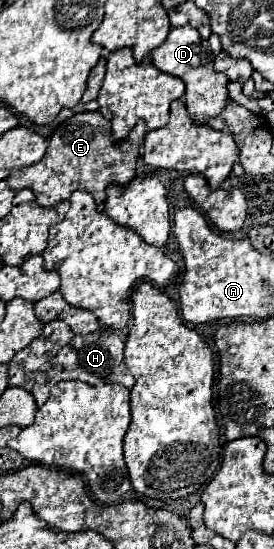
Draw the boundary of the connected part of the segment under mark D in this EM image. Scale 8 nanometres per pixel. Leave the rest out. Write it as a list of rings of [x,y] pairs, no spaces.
[[[191,25],[171,29],[165,43],[151,51],[151,59],[153,59],[153,65],[157,69],[161,69],[161,71],[165,71],[173,77],[183,79],[183,83],[187,87],[185,105],[187,105],[187,111],[189,111],[191,119],[197,125],[207,125],[207,121],[211,117],[217,117],[225,109],[225,105],[229,101],[229,91],[227,91],[229,79],[225,77],[225,73],[217,73],[213,69],[215,55],[209,47],[209,41],[203,41],[199,37],[197,29],[193,29]]]

